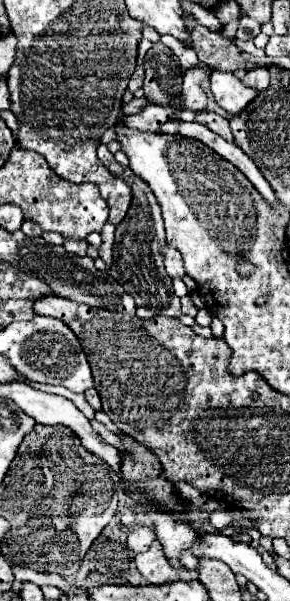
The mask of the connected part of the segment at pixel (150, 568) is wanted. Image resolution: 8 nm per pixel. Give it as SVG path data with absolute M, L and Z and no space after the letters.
M157 540L151 544L151 548L147 552L135 556L135 564L137 564L137 570L147 578L149 584L169 584L171 580L179 580L179 578L181 580L195 578L195 574L189 570L181 572L181 570L171 568L171 564L165 560L161 544L157 544Z

